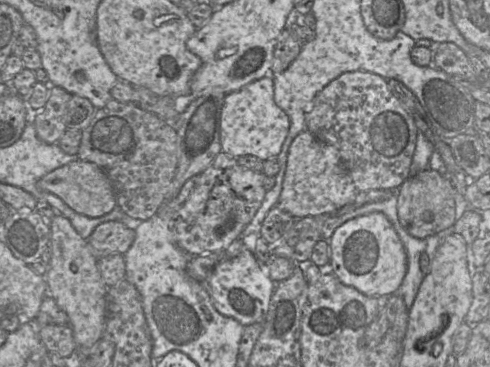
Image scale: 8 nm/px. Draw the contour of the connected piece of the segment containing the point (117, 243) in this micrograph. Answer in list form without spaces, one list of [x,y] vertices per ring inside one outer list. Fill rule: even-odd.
[[[109,221],[98,225],[87,243],[98,259],[112,254],[124,254],[135,239],[135,231],[121,221]]]

